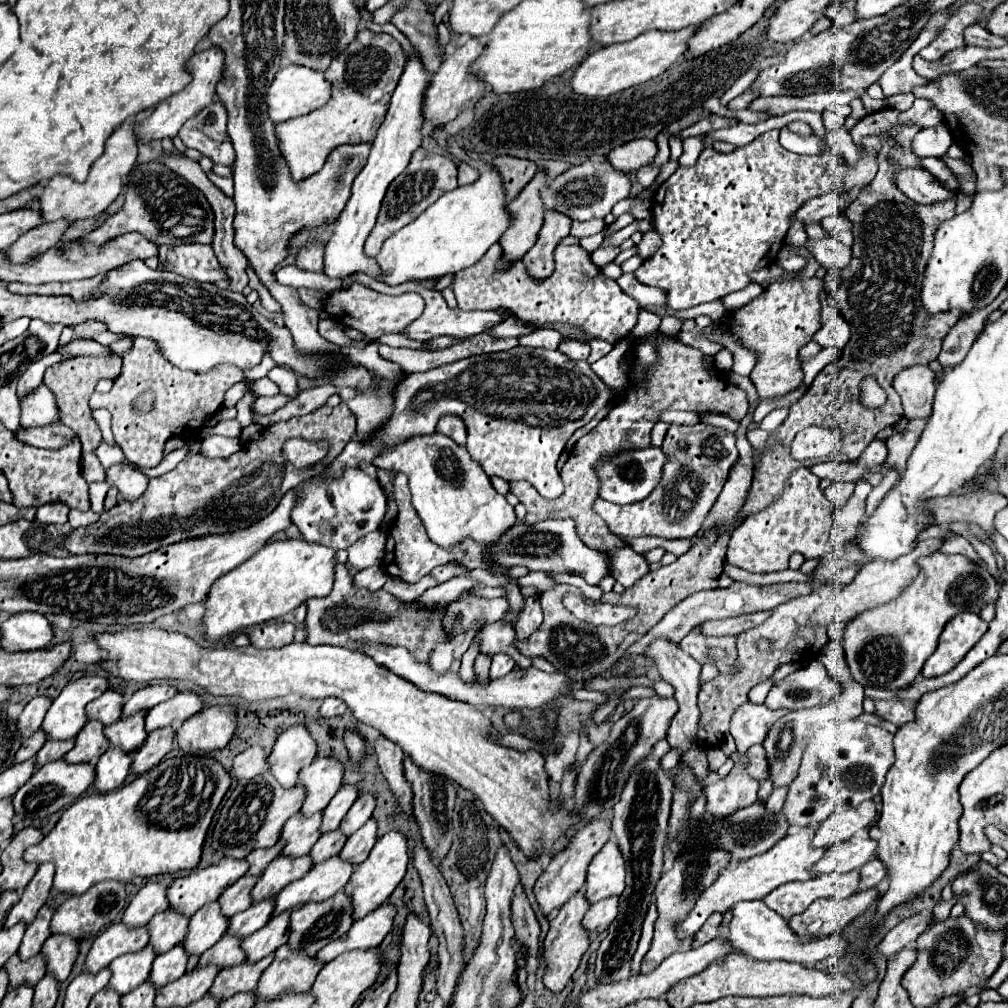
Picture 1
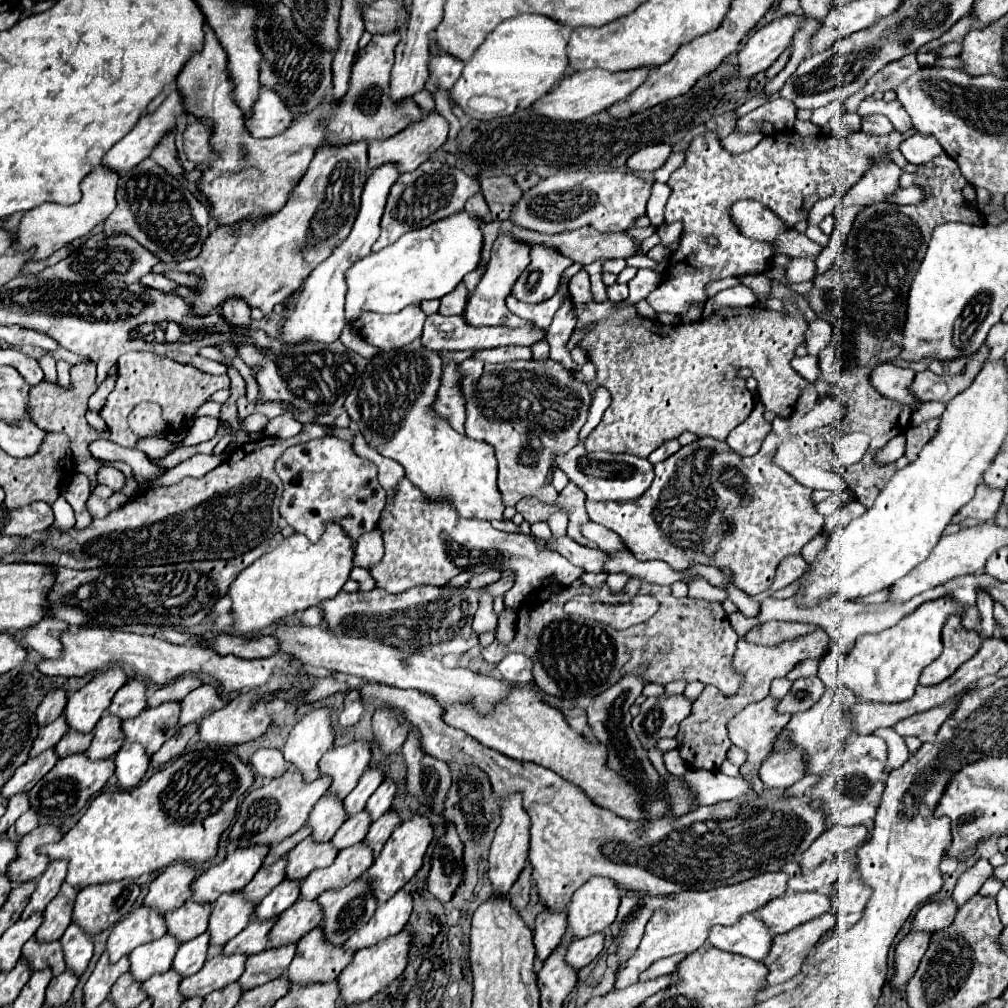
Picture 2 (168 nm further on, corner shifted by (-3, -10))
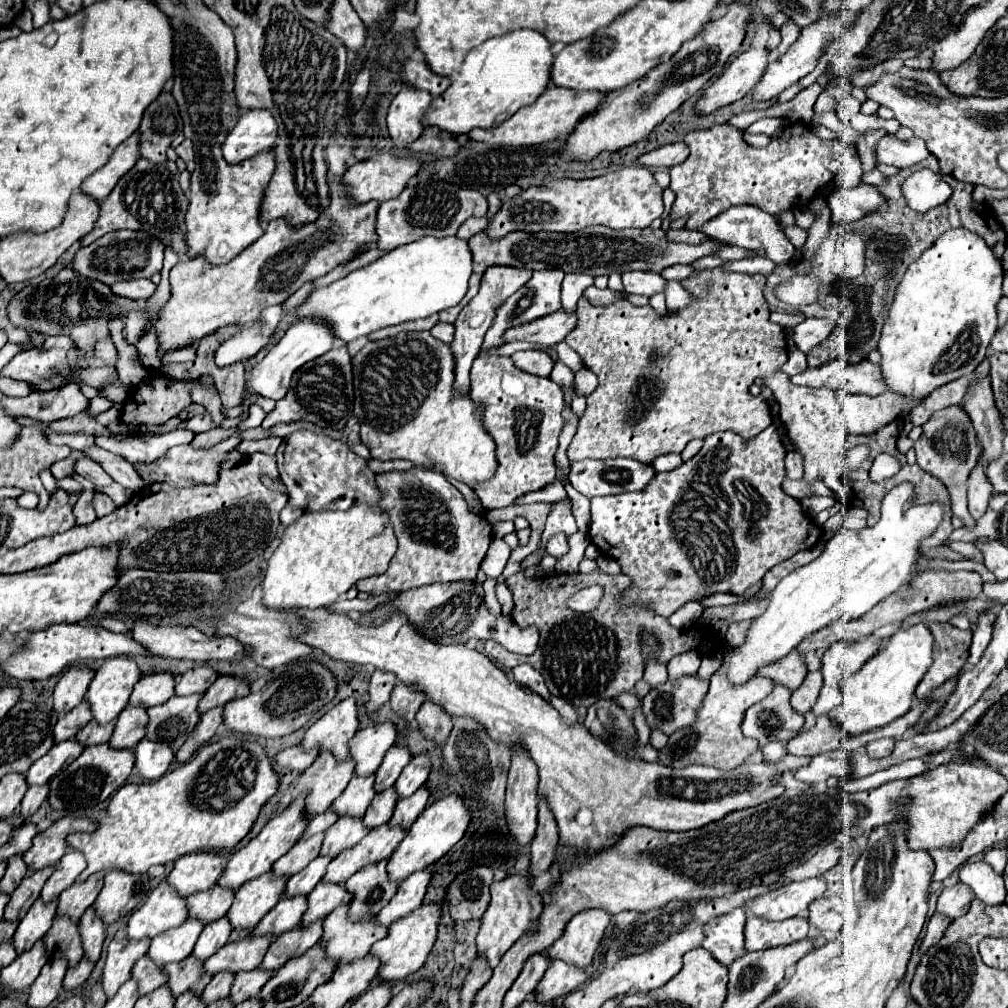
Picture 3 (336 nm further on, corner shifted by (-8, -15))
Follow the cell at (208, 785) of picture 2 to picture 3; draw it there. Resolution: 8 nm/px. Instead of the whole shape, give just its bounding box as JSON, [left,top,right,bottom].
[67,735,279,881]

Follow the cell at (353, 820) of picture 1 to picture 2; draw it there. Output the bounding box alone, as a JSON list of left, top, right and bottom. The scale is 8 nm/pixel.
[366,778,398,820]

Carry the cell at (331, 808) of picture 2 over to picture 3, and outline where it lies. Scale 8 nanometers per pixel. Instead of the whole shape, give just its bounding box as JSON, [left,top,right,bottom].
[331,775,375,819]

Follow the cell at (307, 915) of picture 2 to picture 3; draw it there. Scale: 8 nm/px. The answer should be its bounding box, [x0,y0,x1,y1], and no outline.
[301,883,351,927]

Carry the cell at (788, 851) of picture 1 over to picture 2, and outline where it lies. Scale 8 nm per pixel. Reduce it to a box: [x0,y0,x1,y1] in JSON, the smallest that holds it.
[614,862,802,988]

